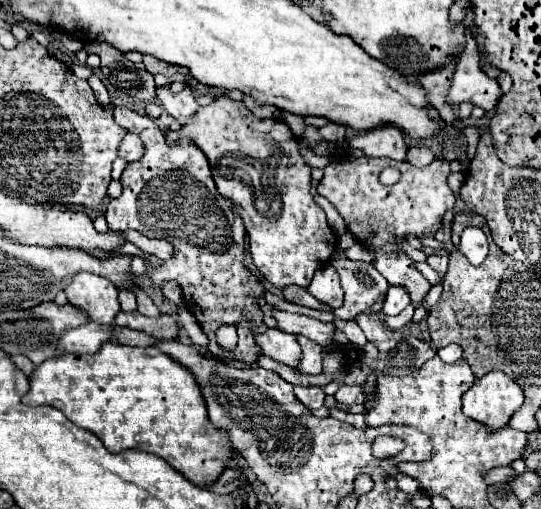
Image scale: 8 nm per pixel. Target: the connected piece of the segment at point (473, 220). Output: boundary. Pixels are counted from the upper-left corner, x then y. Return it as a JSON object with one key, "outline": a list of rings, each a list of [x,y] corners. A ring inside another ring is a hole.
{"outline":[[[458,213],[458,215],[454,217],[454,227],[452,227],[452,243],[454,243],[454,245],[460,243],[460,233],[462,233],[468,225],[482,227],[484,233],[486,233],[488,239],[490,239],[490,231],[488,231],[488,227],[486,227],[486,221],[484,221],[480,215],[476,215],[476,213]]]}

